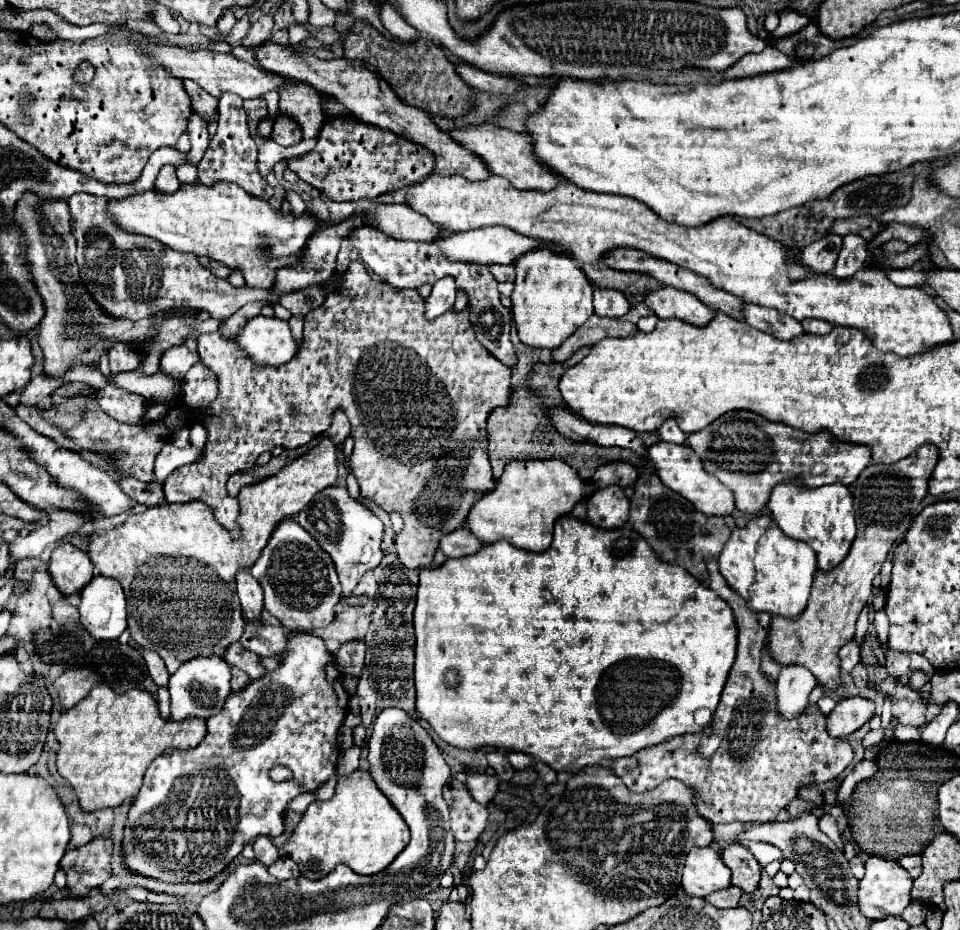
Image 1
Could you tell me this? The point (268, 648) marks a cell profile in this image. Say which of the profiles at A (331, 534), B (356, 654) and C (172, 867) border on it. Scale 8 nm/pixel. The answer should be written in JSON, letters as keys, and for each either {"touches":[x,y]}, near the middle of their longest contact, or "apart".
{"A":"apart","B":"apart","C":{"touches":[284,646]}}

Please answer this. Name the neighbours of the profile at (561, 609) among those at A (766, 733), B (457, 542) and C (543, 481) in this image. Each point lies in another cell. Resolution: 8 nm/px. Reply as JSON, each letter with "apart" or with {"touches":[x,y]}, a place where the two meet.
{"A":{"touches":[737,639]},"B":{"touches":[467,555]},"C":{"touches":[529,550]}}

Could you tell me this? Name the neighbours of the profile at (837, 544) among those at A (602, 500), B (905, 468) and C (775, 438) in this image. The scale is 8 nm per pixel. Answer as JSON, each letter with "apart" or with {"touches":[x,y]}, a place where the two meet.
{"A":"apart","B":{"touches":[855,530]},"C":{"touches":[805,484]}}

